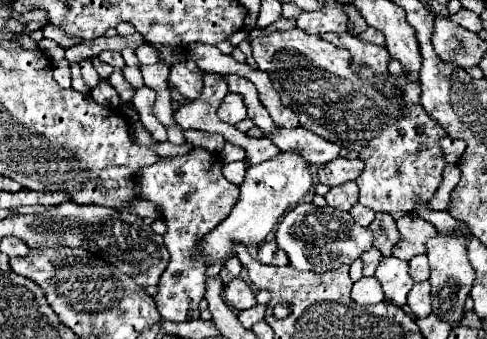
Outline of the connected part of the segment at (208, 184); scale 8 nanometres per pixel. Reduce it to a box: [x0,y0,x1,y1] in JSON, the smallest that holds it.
[136,149,238,323]

